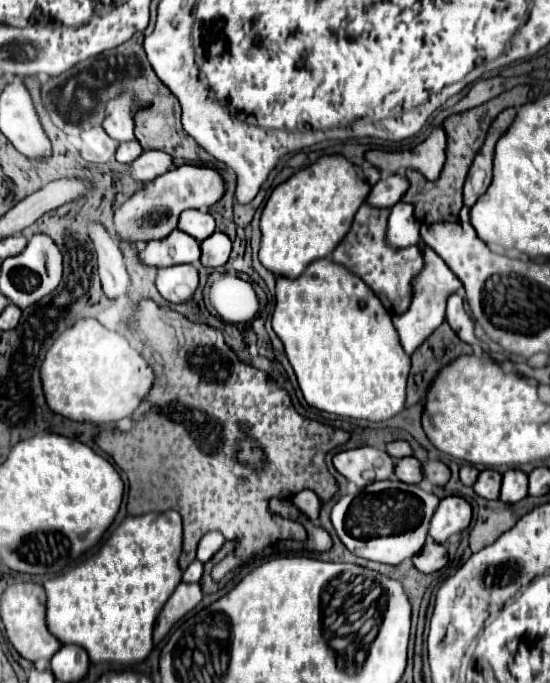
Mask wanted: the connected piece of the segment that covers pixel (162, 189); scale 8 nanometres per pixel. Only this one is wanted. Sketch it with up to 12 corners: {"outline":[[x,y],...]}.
{"outline":[[184,164],[114,216],[126,242],[162,240],[188,208],[210,208],[222,176]]}

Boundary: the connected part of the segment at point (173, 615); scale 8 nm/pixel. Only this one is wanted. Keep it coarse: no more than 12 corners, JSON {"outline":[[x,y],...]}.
{"outline":[[180,582],[156,626],[158,644],[168,630],[202,600],[200,584]]}

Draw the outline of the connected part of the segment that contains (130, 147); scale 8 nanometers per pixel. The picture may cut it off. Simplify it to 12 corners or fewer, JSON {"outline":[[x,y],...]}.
{"outline":[[122,142],[116,160],[130,164],[144,150],[140,142]]}

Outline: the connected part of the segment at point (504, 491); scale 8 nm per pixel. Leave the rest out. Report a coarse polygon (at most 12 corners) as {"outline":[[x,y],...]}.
{"outline":[[508,470],[502,478],[500,502],[514,504],[528,494],[528,476]]}

